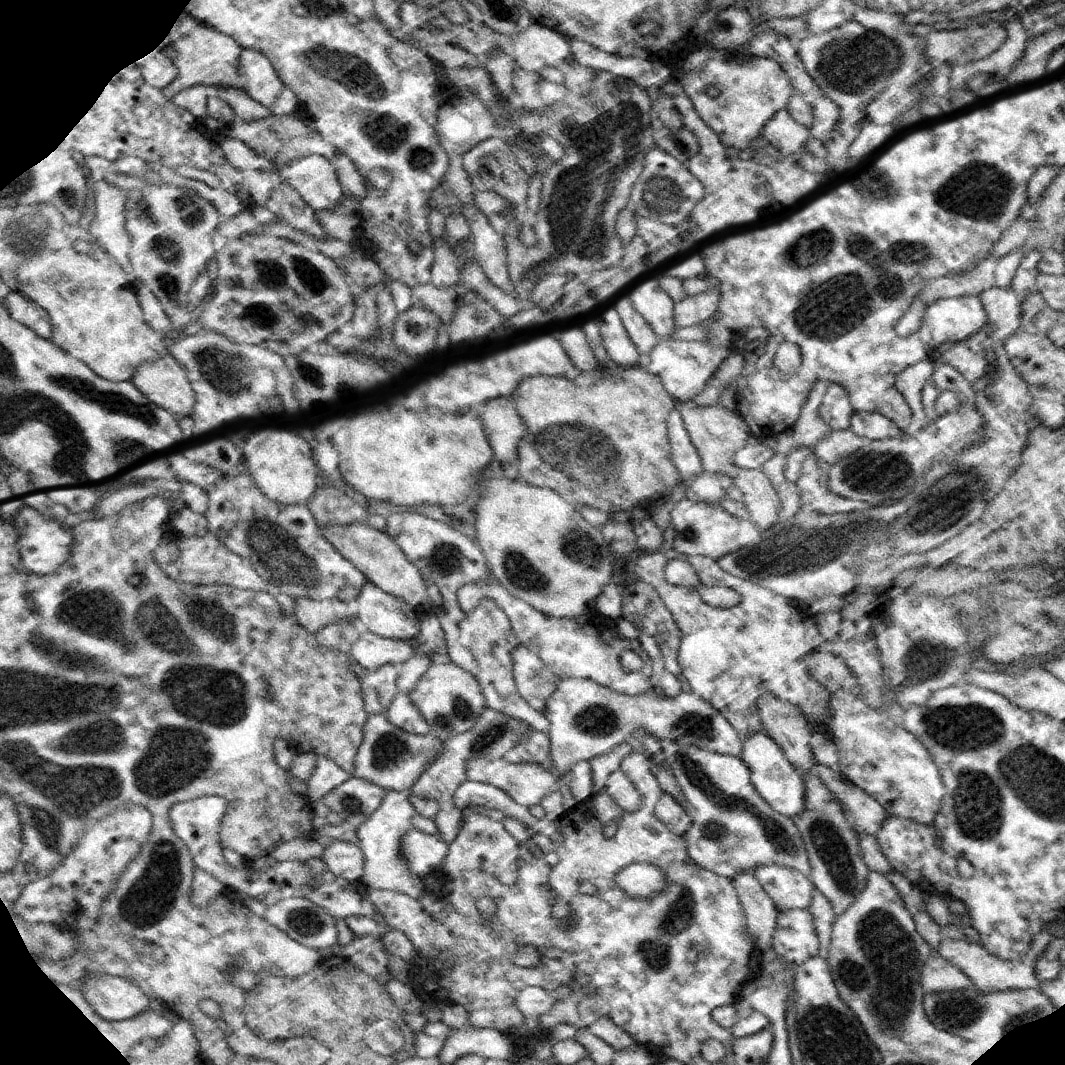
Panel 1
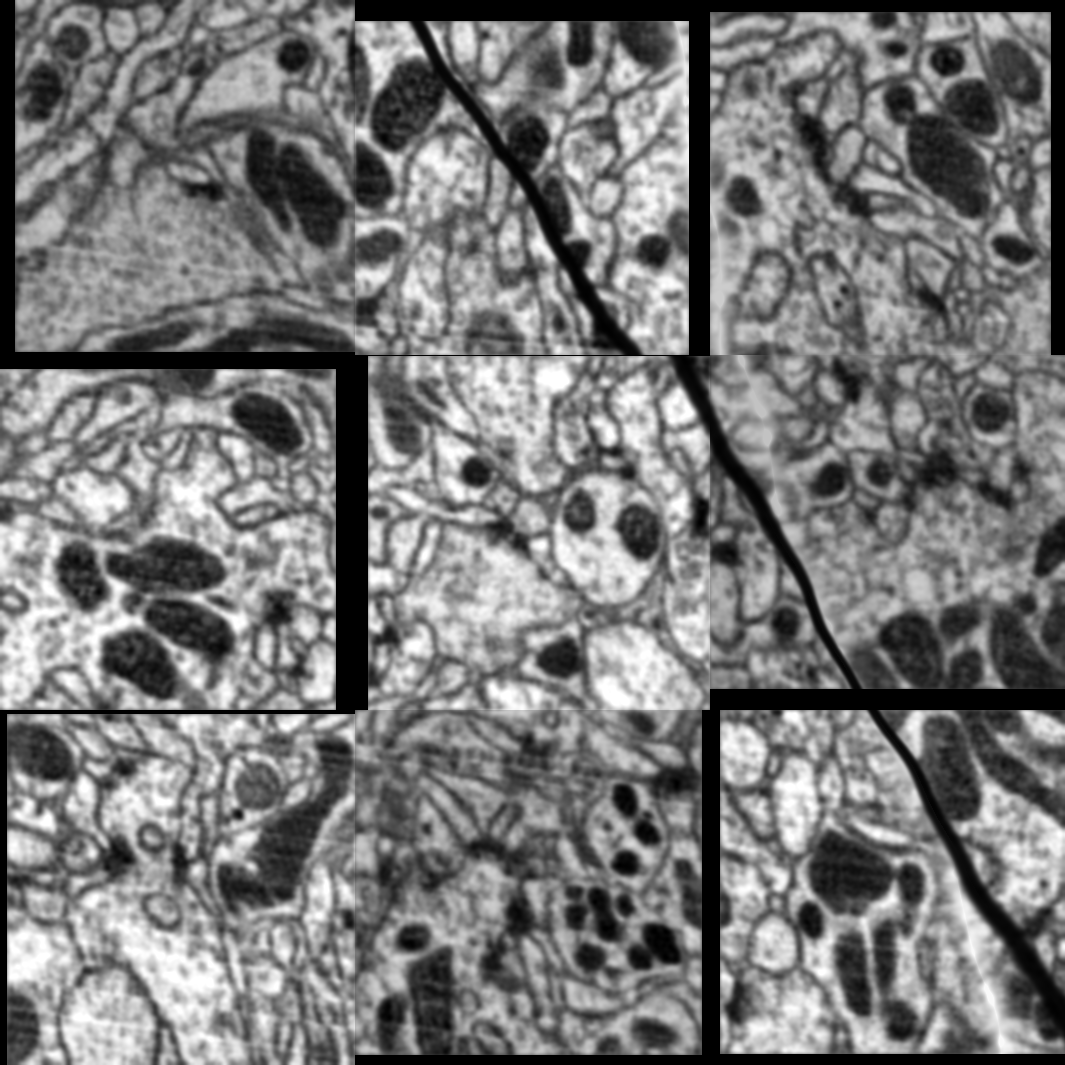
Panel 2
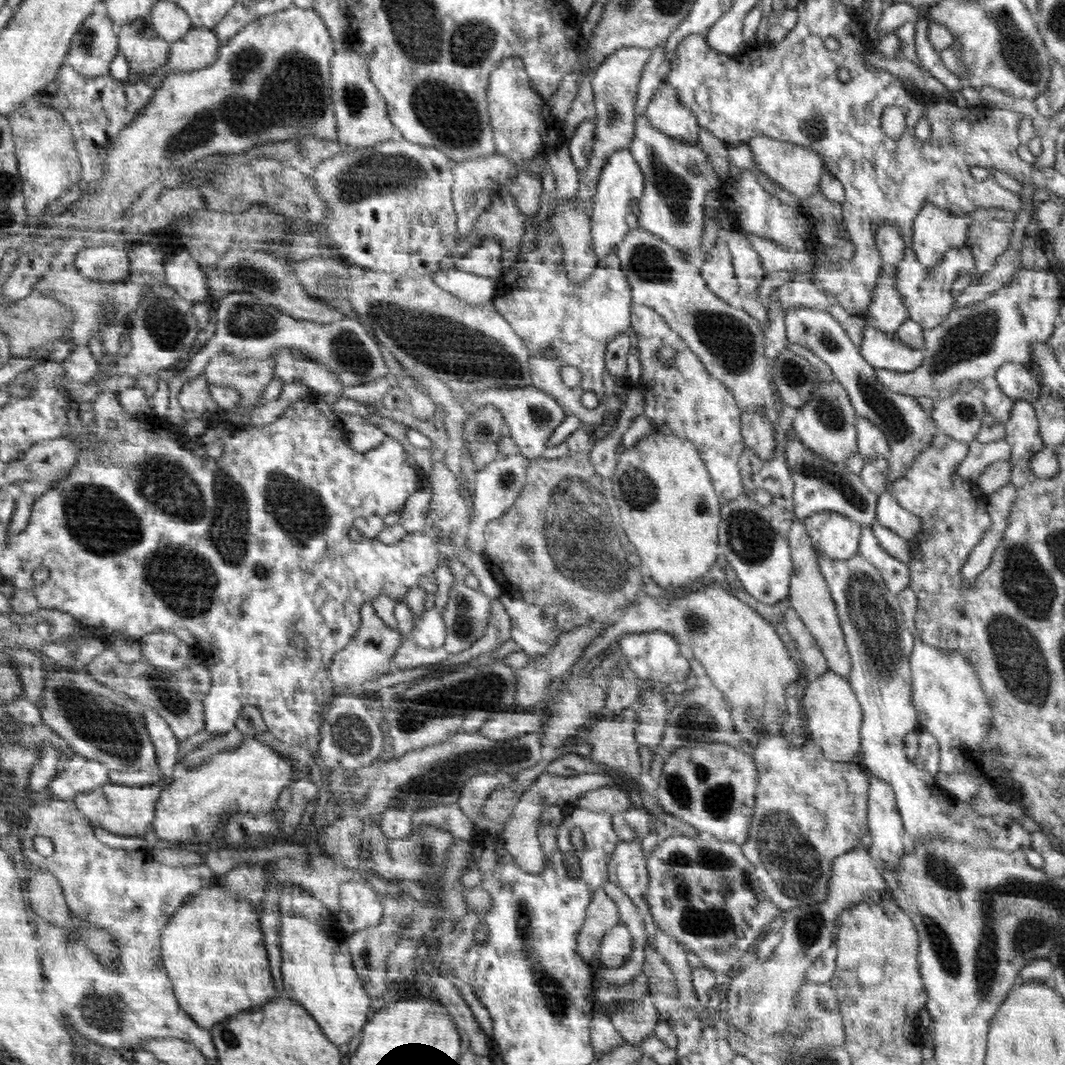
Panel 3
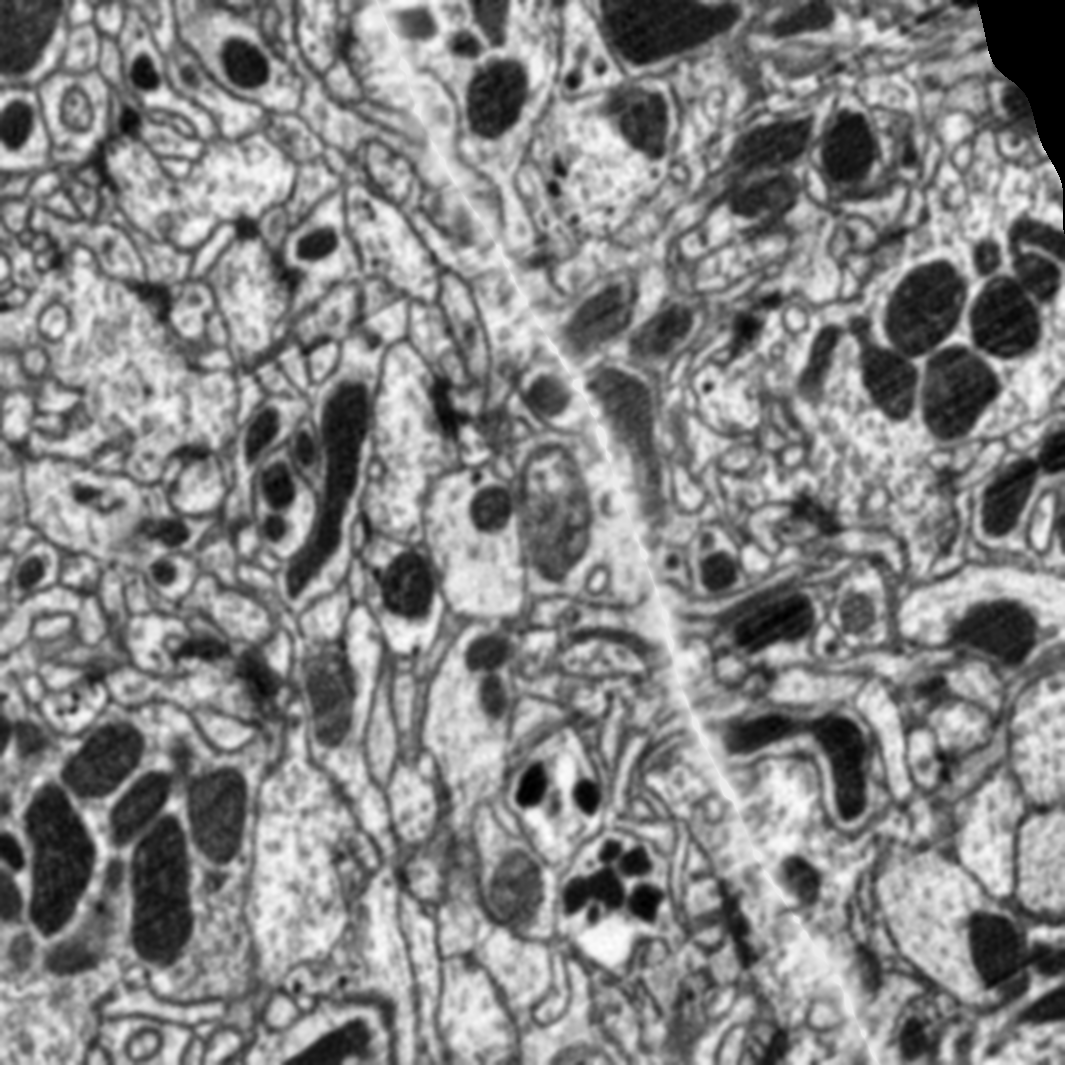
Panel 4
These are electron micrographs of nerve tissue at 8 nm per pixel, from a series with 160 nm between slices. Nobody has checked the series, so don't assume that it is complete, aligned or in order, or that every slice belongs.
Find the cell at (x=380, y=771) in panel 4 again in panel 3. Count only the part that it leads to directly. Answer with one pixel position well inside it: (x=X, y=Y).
(x=809, y=595)

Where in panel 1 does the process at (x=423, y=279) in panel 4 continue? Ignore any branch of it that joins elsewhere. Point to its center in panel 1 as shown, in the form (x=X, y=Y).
(x=780, y=785)

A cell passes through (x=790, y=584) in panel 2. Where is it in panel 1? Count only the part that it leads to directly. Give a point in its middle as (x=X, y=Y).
(x=441, y=737)

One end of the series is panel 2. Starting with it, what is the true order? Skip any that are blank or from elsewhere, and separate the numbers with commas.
2, 1, 3, 4

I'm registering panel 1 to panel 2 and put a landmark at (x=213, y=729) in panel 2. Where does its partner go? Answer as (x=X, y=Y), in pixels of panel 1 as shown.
(x=731, y=208)

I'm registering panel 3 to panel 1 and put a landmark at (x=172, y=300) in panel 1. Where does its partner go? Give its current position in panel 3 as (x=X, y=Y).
(x=803, y=946)

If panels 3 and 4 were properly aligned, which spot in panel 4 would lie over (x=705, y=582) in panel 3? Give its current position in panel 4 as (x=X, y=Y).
(x=468, y=613)

